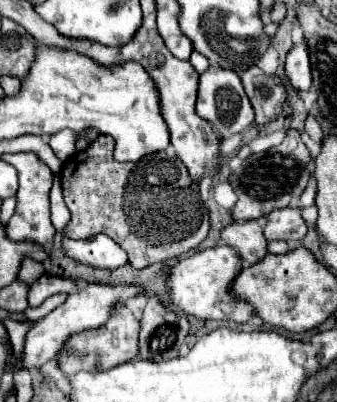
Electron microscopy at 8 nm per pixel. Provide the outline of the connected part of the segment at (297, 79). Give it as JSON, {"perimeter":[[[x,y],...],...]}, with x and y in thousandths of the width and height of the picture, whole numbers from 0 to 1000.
{"perimeter":[[[896,107],[890,117],[866,117],[866,127],[849,142],[843,177],[849,177],[861,211],[884,231],[902,231],[920,221],[926,187],[920,187],[920,147],[914,147],[914,127],[908,127],[908,107]]]}

